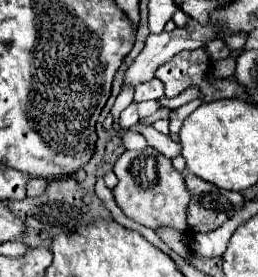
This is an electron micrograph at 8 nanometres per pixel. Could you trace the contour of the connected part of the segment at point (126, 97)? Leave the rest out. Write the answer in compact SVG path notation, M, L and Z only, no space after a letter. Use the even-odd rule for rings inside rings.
M122 87L122 91L120 91L120 95L116 97L116 103L114 103L114 107L112 107L112 115L114 115L114 121L118 121L120 119L120 113L132 103L132 99L134 99L134 91L132 89L126 89L126 87Z

